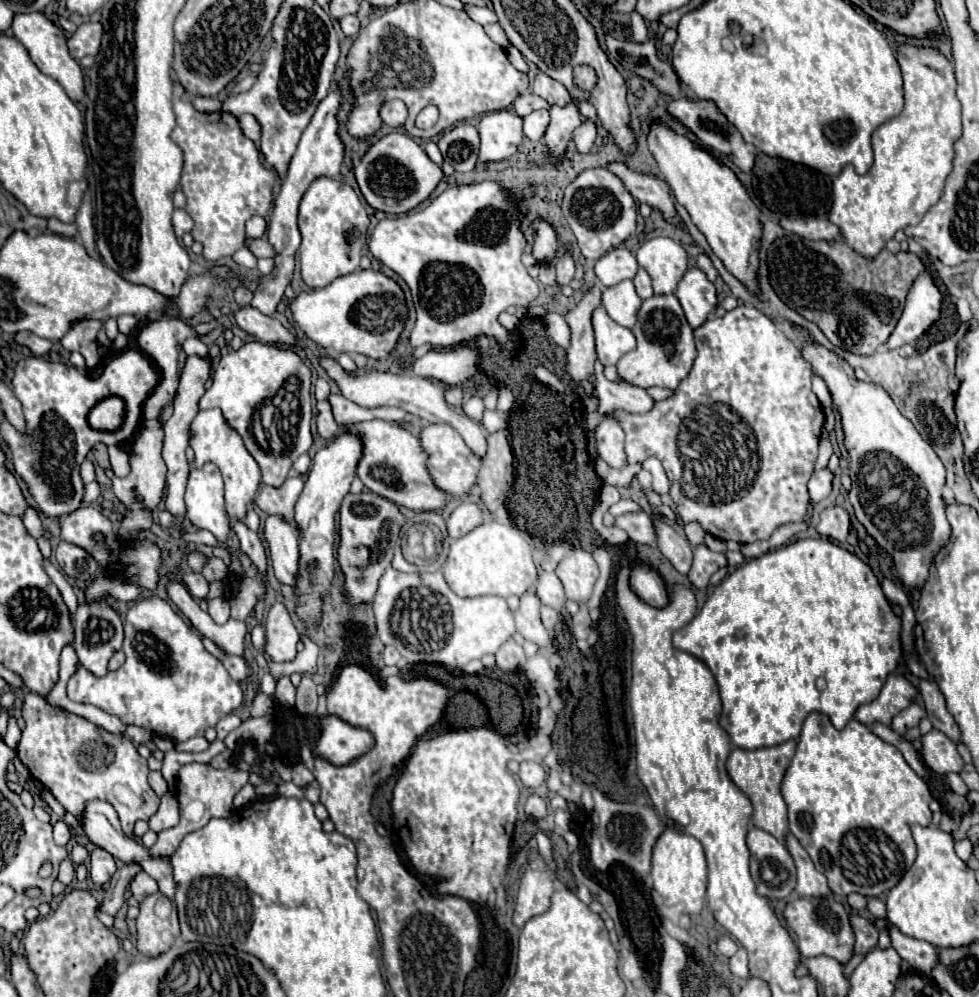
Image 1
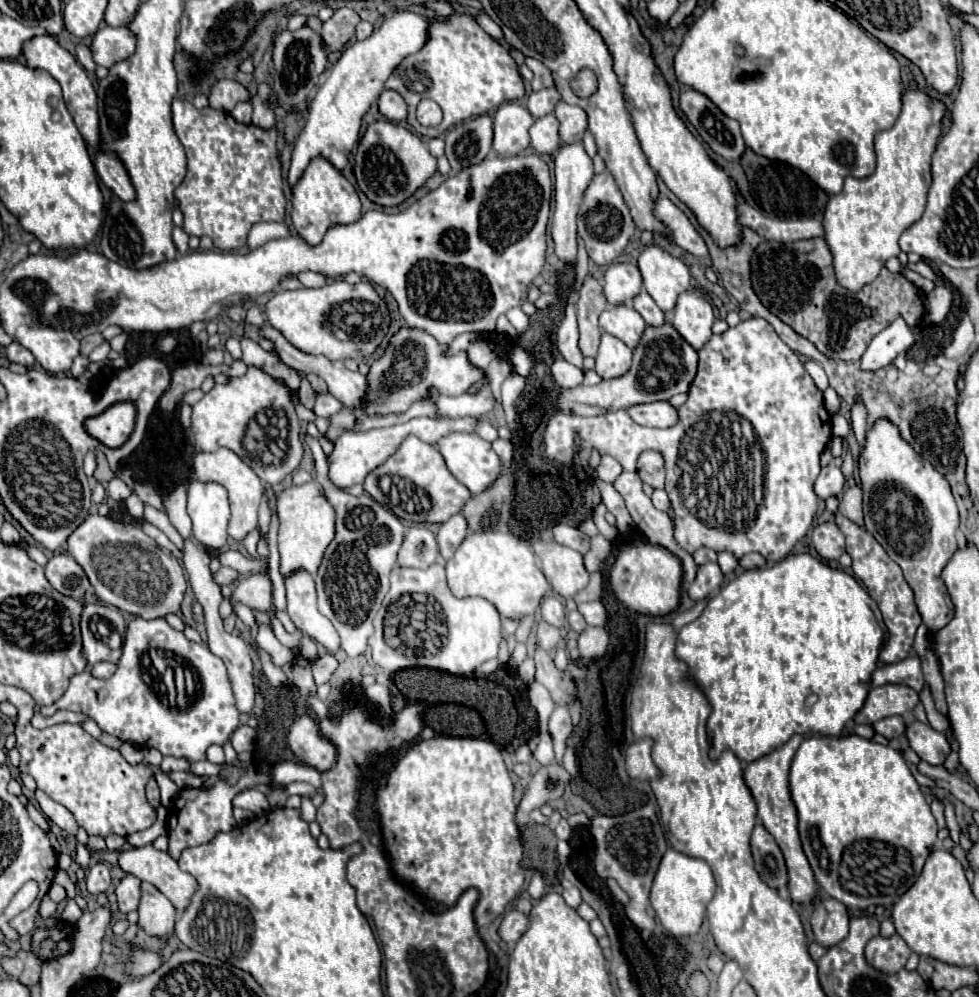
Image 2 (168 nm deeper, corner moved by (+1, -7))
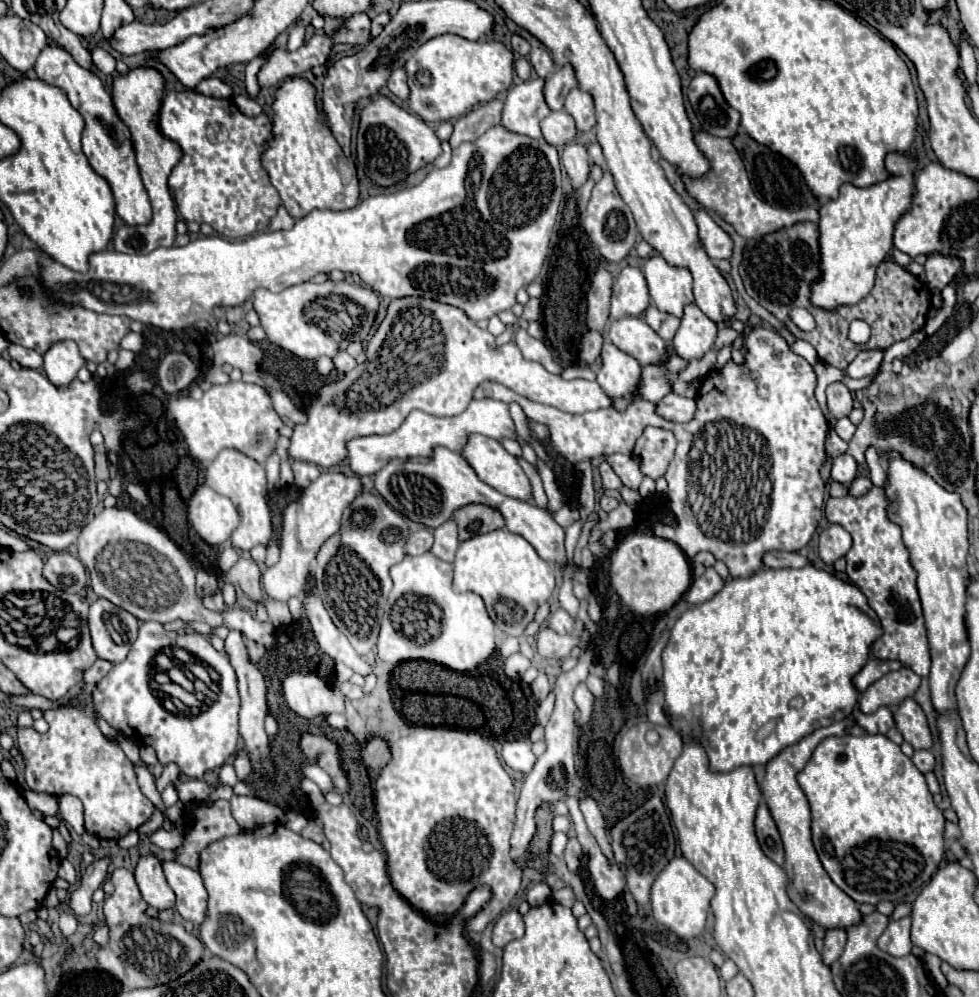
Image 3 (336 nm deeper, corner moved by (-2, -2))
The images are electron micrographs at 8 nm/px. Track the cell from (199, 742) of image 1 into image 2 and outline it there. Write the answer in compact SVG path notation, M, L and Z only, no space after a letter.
M164 757L164 761L160 763L160 771L164 775L168 775L170 771L186 771L188 769L188 761L186 759L176 759L176 757Z

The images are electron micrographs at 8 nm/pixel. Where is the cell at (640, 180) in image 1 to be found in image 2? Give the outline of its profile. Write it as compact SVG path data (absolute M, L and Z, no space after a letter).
M660 197L654 205L654 213L668 227L668 231L672 233L672 239L678 247L690 251L692 255L708 257L708 247L706 247L704 239L694 229L690 219L670 199Z

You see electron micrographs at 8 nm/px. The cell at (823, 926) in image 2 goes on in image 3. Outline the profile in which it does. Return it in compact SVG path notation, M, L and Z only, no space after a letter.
M829 928L825 930L825 948L823 948L823 962L831 966L839 956L845 946L847 932L843 928Z

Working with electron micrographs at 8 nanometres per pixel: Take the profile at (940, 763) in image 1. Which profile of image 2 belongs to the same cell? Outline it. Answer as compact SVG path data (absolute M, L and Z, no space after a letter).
M910 721L906 725L906 737L916 755L930 765L942 765L946 755L950 753L950 743L946 735L932 729L928 723Z

